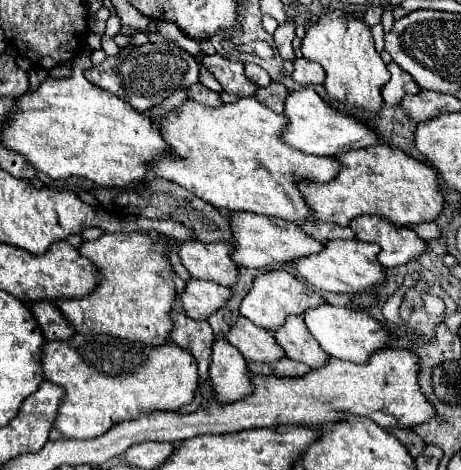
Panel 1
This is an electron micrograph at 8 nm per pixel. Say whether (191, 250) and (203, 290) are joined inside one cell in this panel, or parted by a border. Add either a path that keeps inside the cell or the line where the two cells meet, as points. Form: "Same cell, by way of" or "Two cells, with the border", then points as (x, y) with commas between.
Two cells, with the border (192, 278), (202, 279), (205, 281), (213, 281), (213, 283), (218, 283), (219, 285), (224, 285), (225, 287), (231, 288)

